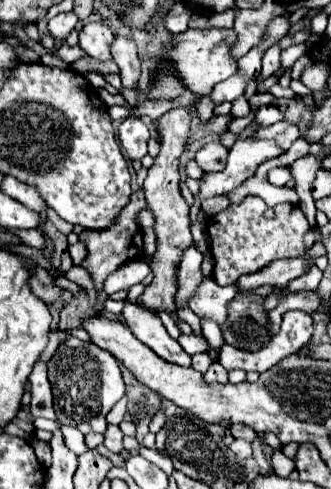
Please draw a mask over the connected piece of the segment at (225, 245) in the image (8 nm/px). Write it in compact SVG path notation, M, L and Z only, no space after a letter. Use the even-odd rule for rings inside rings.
M245 196L245 200L241 204L231 204L223 212L219 212L213 218L207 220L207 234L211 238L211 254L213 254L213 262L215 262L213 278L215 278L215 282L219 286L229 286L241 274L257 272L257 270L265 268L271 260L277 260L277 258L295 258L295 256L303 256L305 254L303 236L311 230L311 226L307 222L305 214L301 212L301 208L297 204L277 204L273 208L273 212L275 212L273 218L265 218L265 210L267 210L267 204L261 198L257 198L257 196Z

